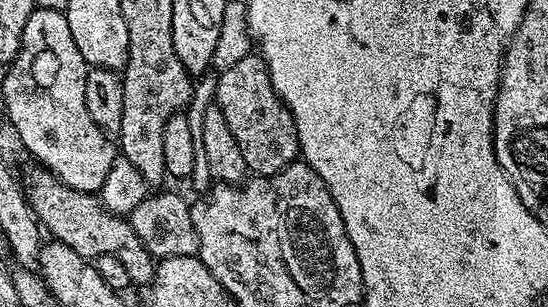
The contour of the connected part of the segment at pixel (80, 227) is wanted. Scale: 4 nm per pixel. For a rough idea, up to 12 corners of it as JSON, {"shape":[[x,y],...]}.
{"shape":[[42,166],[21,184],[36,220],[92,262],[113,254],[132,285],[156,257],[130,219]]}

